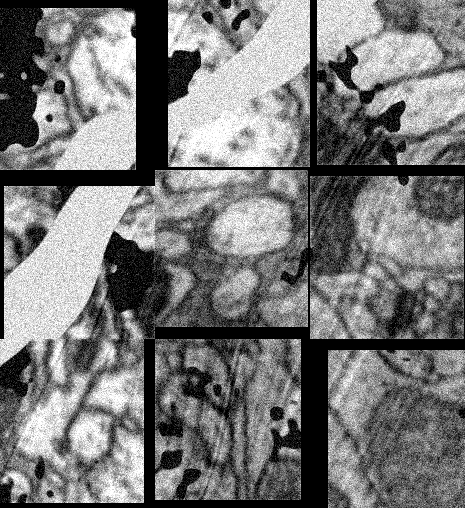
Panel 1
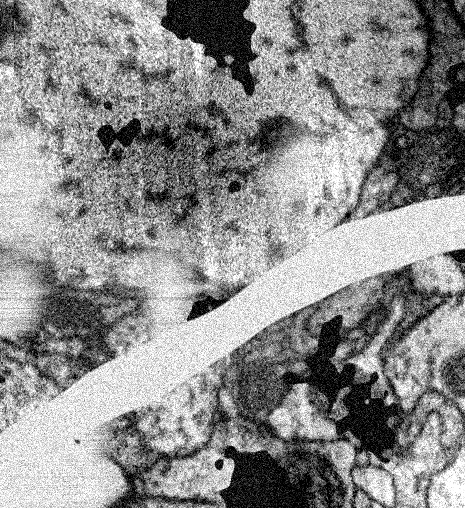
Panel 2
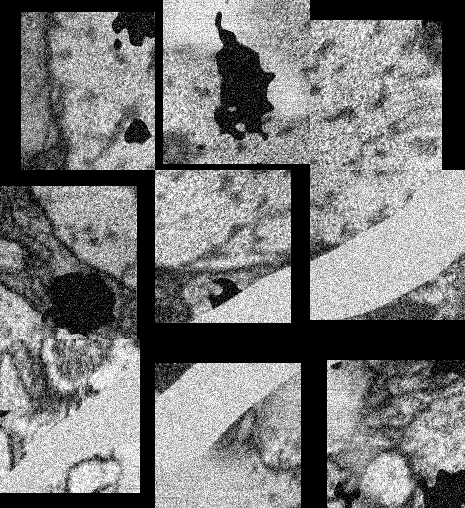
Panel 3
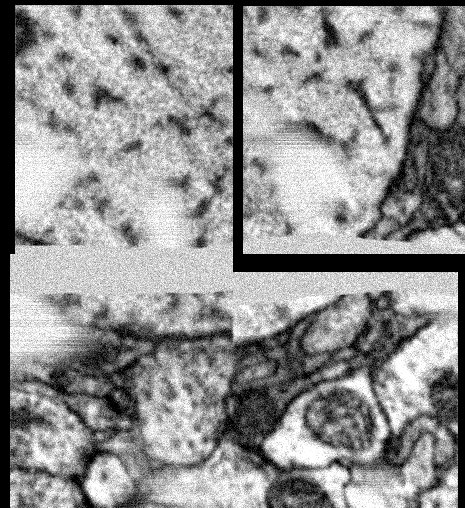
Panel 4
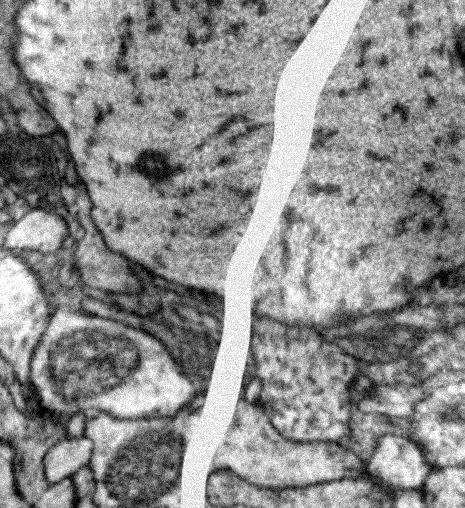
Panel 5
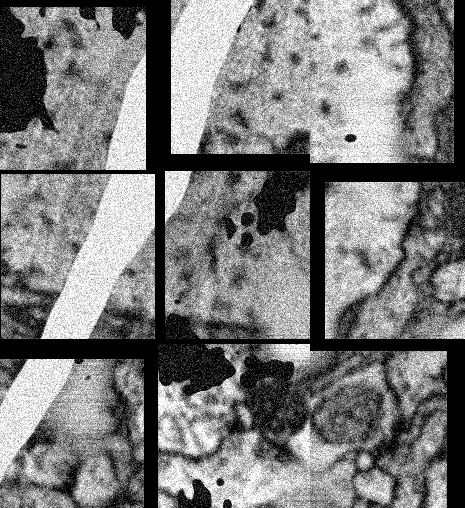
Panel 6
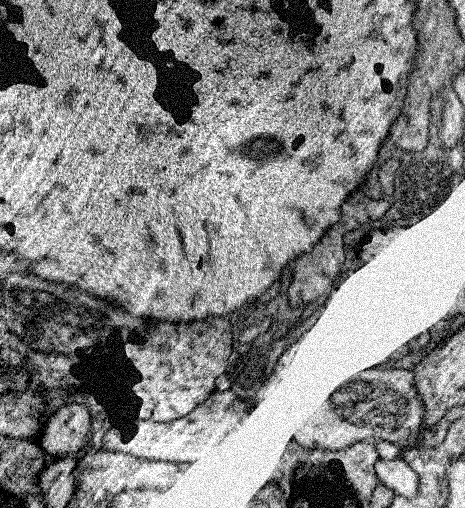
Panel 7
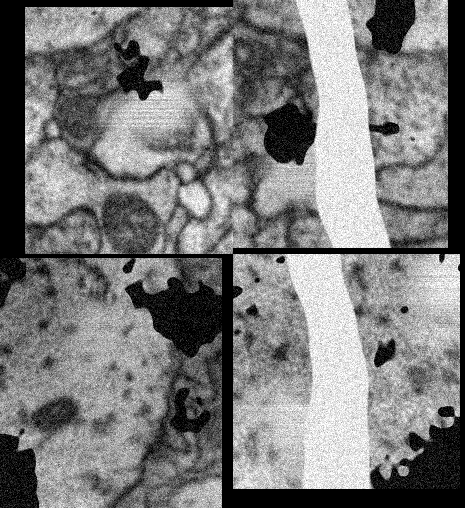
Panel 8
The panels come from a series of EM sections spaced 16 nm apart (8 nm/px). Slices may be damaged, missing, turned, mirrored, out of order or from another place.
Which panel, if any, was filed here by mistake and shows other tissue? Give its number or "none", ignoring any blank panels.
1

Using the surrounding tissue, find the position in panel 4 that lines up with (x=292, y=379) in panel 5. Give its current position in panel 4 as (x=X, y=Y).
(x=190, y=397)

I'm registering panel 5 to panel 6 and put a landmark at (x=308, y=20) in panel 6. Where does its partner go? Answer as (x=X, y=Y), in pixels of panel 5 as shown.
(x=146, y=37)

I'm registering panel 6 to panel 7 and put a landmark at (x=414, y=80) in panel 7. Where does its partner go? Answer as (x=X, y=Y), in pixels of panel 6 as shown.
(x=415, y=96)

